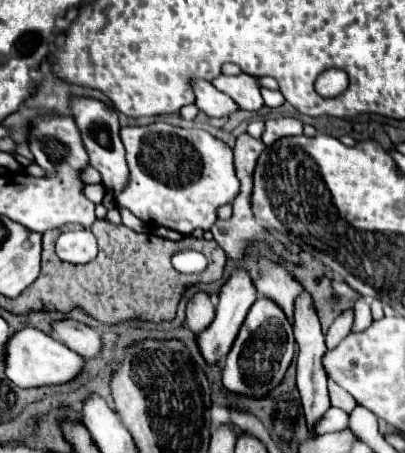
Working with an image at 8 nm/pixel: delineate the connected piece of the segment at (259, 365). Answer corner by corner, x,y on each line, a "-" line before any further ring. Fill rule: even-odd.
267,298
255,300
251,306
239,336
229,350
225,358
223,368
223,386
225,390
241,396
267,396
277,384
281,384
281,378
285,376
291,360
295,356
295,338
293,338
293,326
281,312
277,304
273,304

